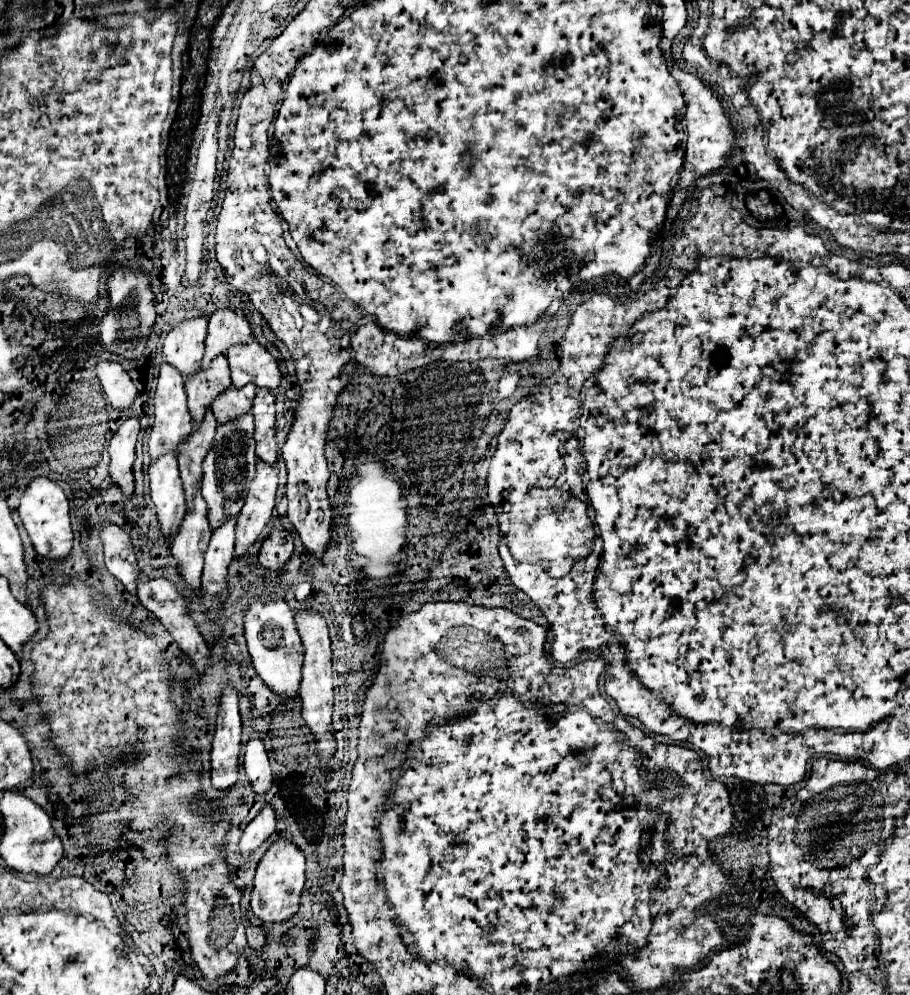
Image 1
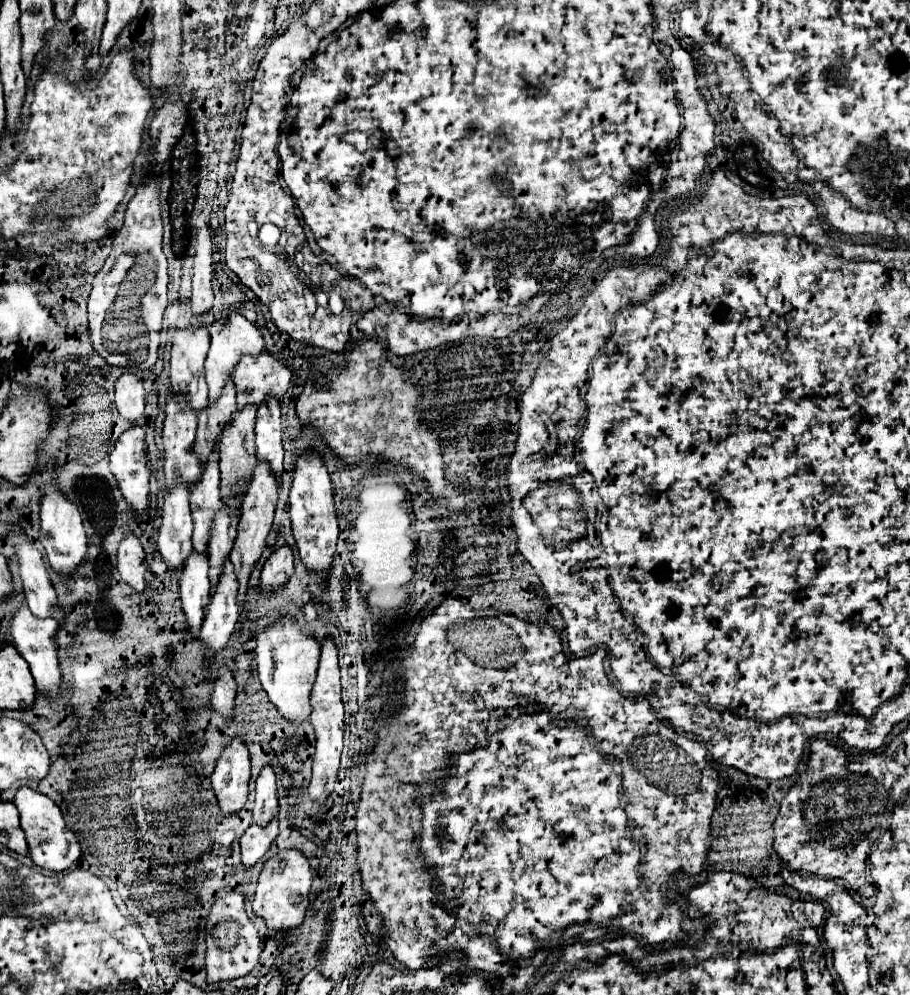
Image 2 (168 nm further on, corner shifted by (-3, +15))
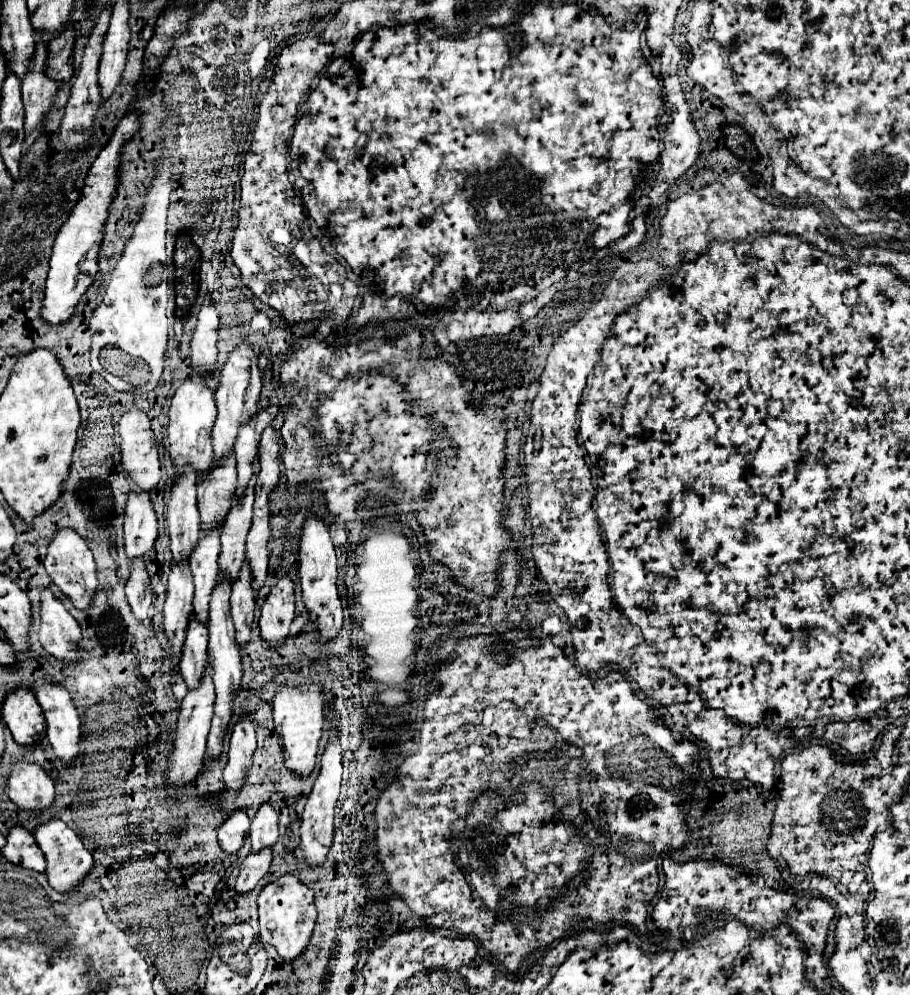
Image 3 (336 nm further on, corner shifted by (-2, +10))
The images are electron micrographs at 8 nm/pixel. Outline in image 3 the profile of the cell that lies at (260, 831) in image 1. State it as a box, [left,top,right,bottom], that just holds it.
[237,848,271,892]

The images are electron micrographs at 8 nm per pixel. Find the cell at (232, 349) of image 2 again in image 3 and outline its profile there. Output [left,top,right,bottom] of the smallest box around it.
[213,340,263,458]

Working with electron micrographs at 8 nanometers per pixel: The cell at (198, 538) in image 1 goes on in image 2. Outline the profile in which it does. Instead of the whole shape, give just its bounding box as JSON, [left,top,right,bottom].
[180,551,210,639]

